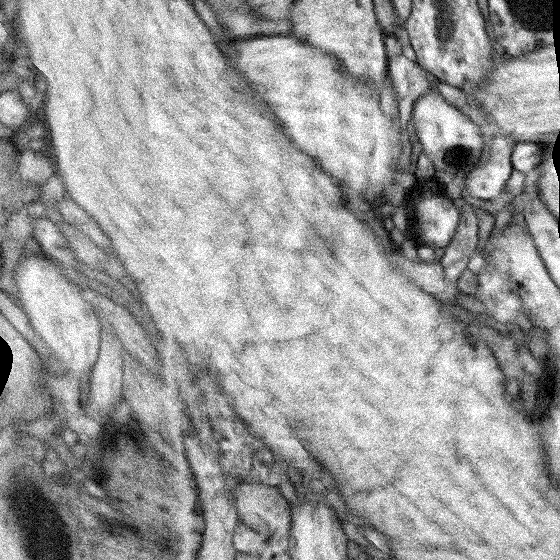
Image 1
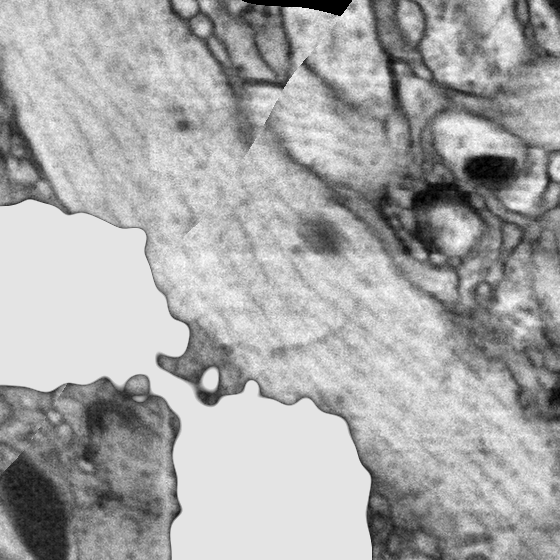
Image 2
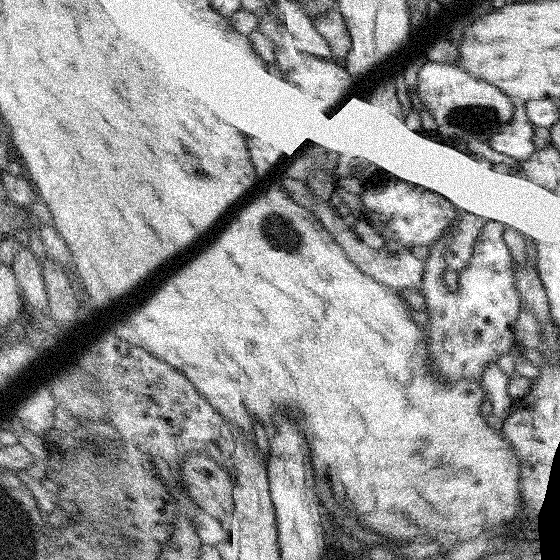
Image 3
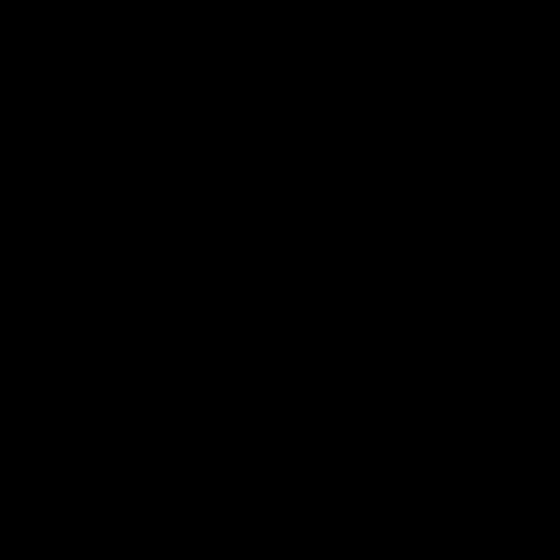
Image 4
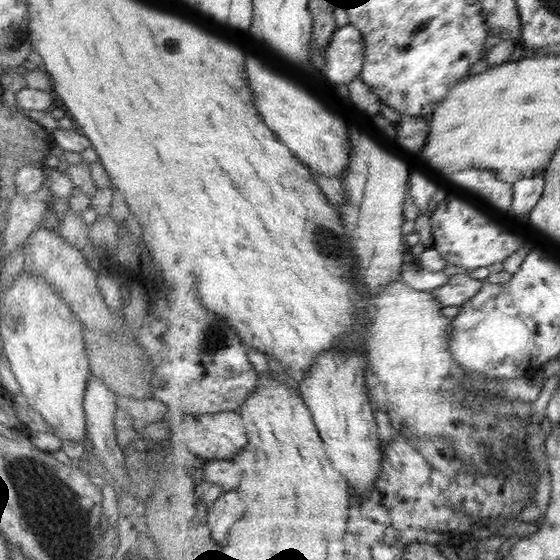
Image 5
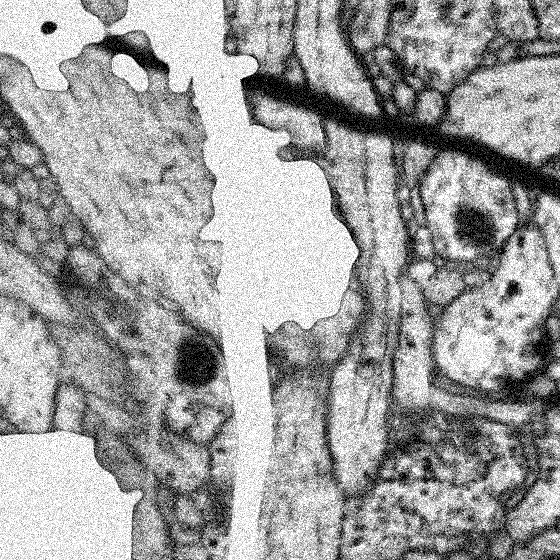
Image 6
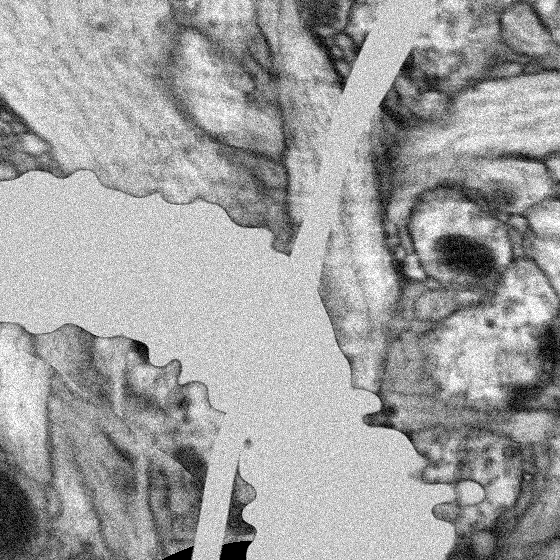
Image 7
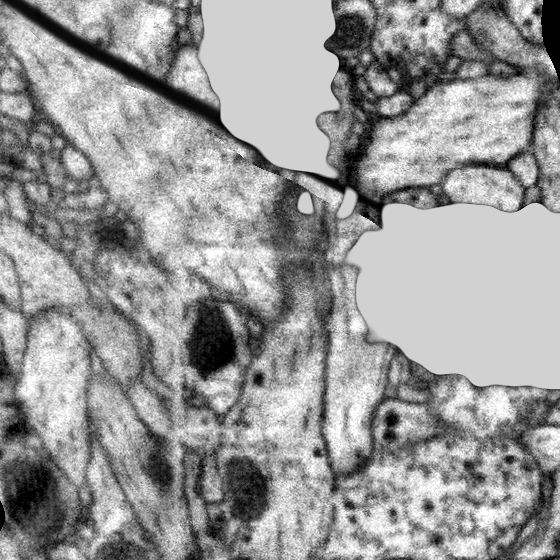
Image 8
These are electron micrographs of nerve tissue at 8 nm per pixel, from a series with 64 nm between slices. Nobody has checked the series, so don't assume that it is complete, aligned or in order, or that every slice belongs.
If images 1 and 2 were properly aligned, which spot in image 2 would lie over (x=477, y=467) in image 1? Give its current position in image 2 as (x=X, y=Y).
(x=502, y=459)

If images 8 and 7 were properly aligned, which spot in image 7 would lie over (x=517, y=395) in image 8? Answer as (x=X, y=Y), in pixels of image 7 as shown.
(x=507, y=381)

